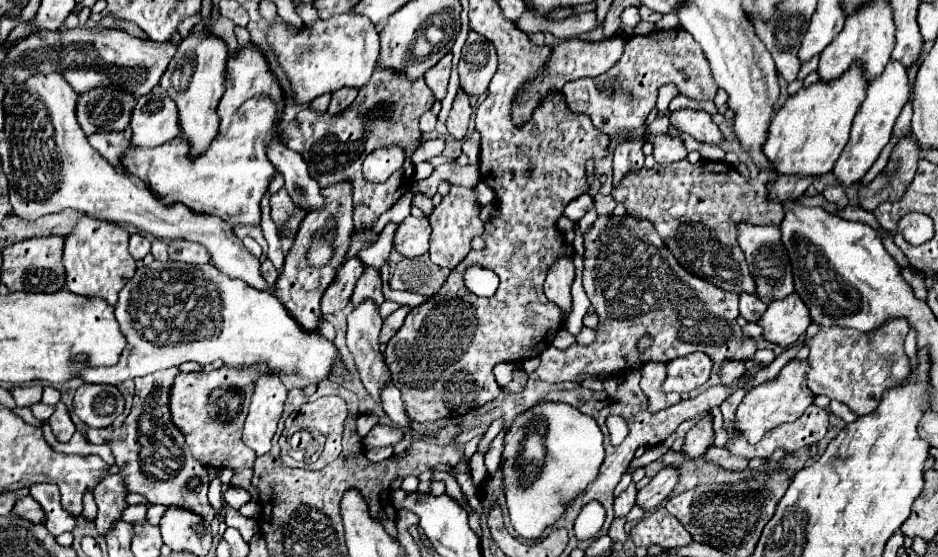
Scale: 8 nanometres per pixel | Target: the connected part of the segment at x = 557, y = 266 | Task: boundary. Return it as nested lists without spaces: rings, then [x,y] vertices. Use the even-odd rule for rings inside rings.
[[[560,258],[550,266],[546,282],[544,282],[546,298],[552,300],[562,310],[562,328],[566,324],[566,316],[572,312],[572,296],[570,296],[572,280],[574,280],[572,260]]]

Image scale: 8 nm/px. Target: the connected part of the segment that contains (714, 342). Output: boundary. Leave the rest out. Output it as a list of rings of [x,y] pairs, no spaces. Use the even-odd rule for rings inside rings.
[[[598,216],[594,226],[584,232],[584,272],[582,272],[582,286],[586,296],[590,298],[600,324],[596,328],[596,338],[592,344],[578,344],[574,342],[566,350],[558,350],[548,346],[540,354],[540,366],[536,370],[538,378],[544,382],[576,382],[580,384],[586,376],[598,378],[600,374],[606,376],[626,376],[636,362],[662,362],[668,364],[674,358],[692,354],[692,352],[706,352],[714,364],[722,364],[726,358],[748,360],[756,352],[756,342],[742,340],[742,328],[738,326],[738,296],[708,284],[686,272],[678,260],[672,256],[660,234],[648,220],[640,220],[634,216]],[[648,336],[652,344],[646,350],[638,350],[640,338]]]

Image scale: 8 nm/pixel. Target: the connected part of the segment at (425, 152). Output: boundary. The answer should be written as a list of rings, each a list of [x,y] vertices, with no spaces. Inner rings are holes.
[[[432,138],[432,140],[426,140],[418,150],[414,150],[414,154],[410,156],[410,160],[414,162],[414,164],[418,164],[418,162],[424,162],[424,160],[430,160],[432,156],[438,156],[438,154],[442,154],[442,150],[444,150],[444,140],[442,138]]]

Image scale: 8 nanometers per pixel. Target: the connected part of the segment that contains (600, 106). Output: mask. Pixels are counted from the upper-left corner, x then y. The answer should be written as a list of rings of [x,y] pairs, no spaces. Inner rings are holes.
[[[682,28],[674,30],[656,30],[648,36],[632,36],[624,44],[624,52],[620,60],[604,74],[596,78],[580,78],[564,84],[562,92],[566,98],[566,106],[584,114],[596,124],[598,130],[614,136],[626,136],[632,130],[644,126],[650,110],[656,104],[660,86],[674,82],[680,88],[680,94],[702,100],[714,100],[716,82],[712,80],[712,72],[708,68],[708,60],[700,46],[692,40],[688,32]]]

